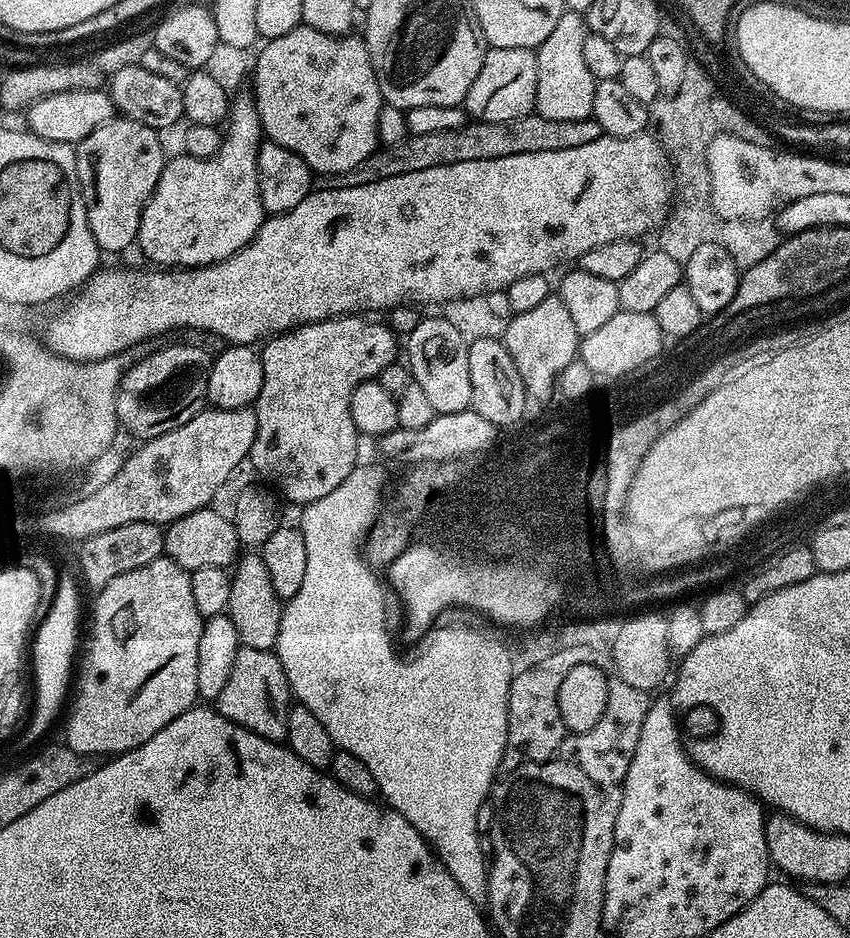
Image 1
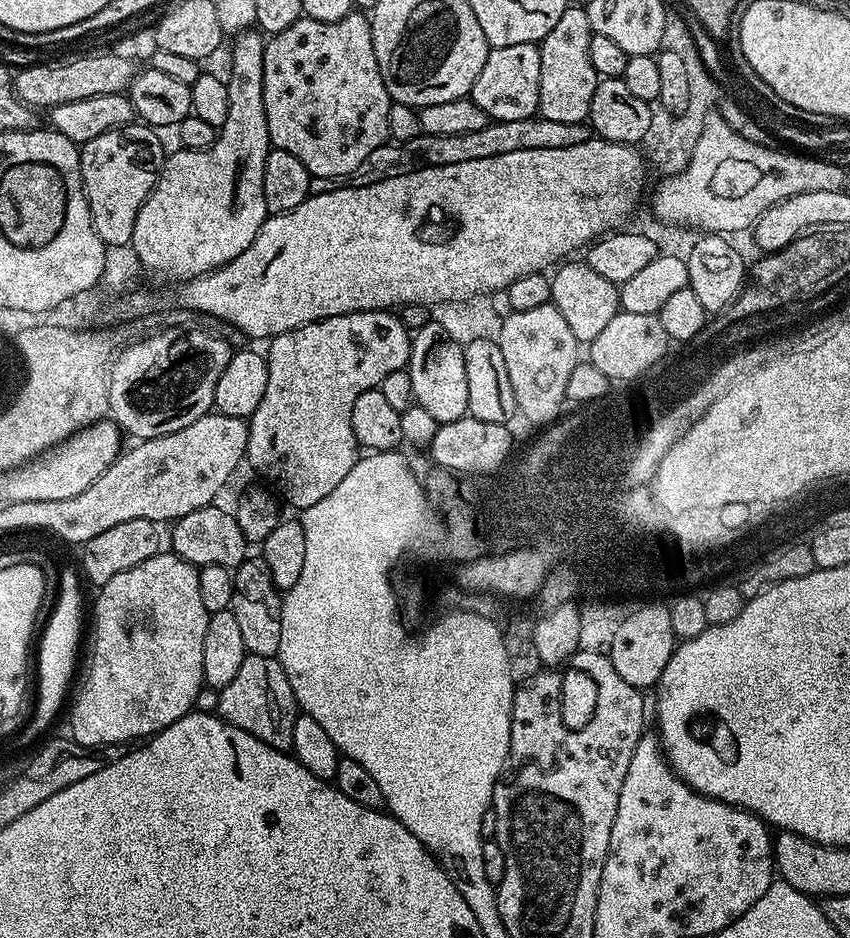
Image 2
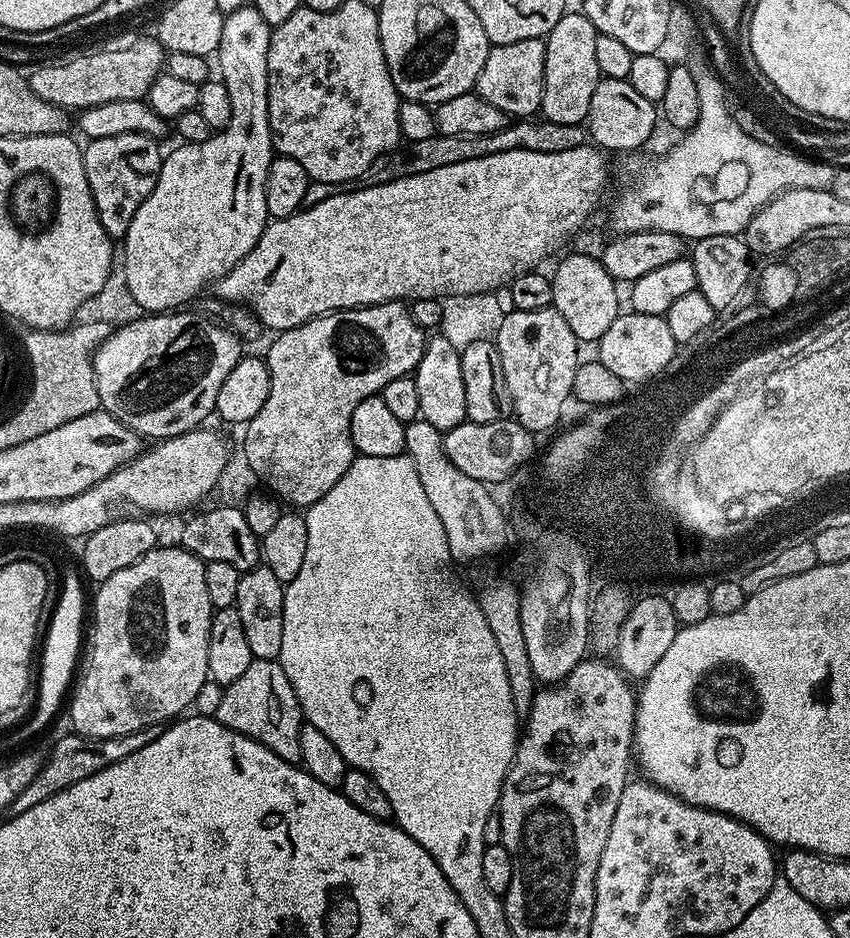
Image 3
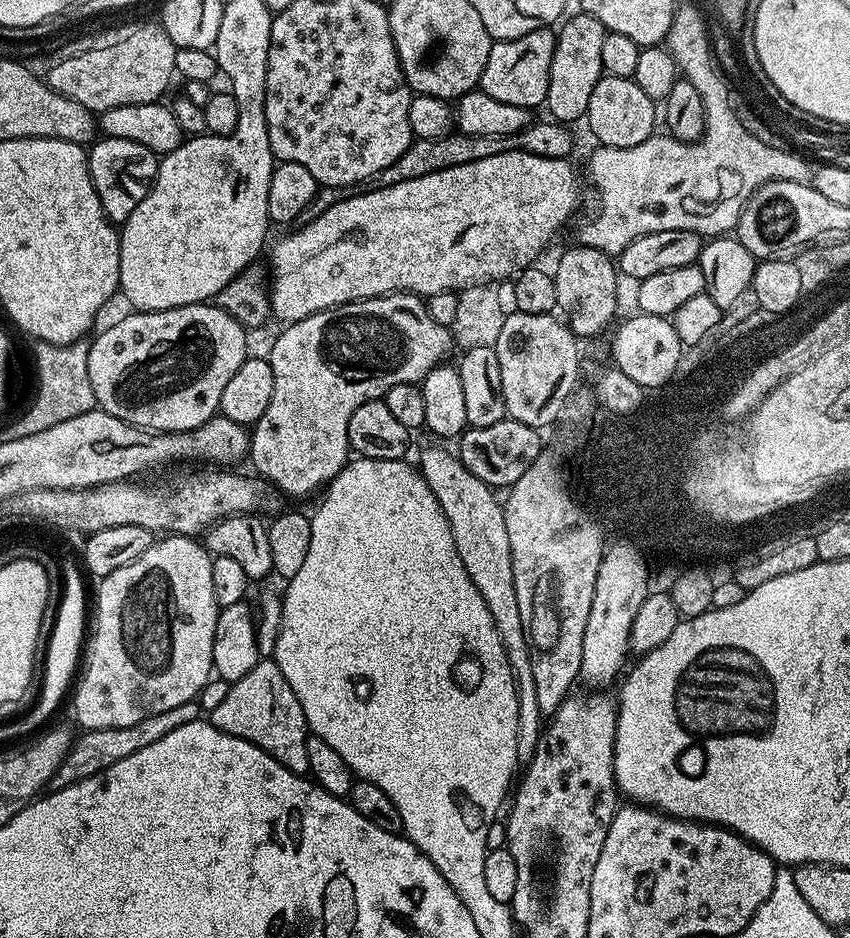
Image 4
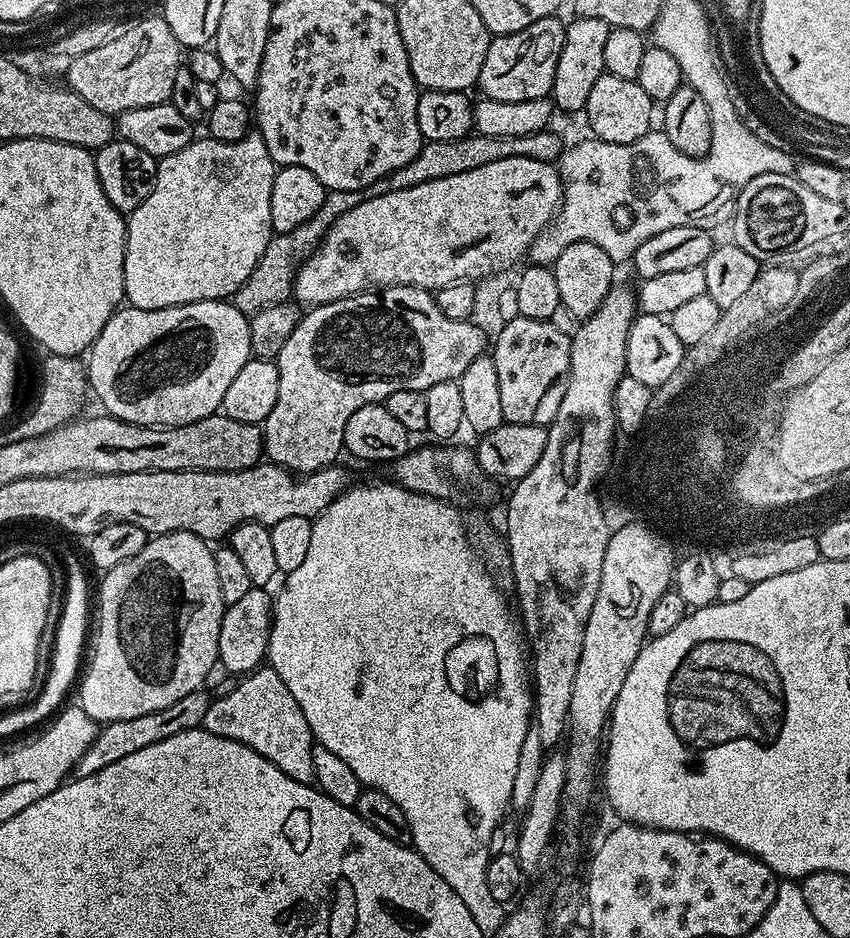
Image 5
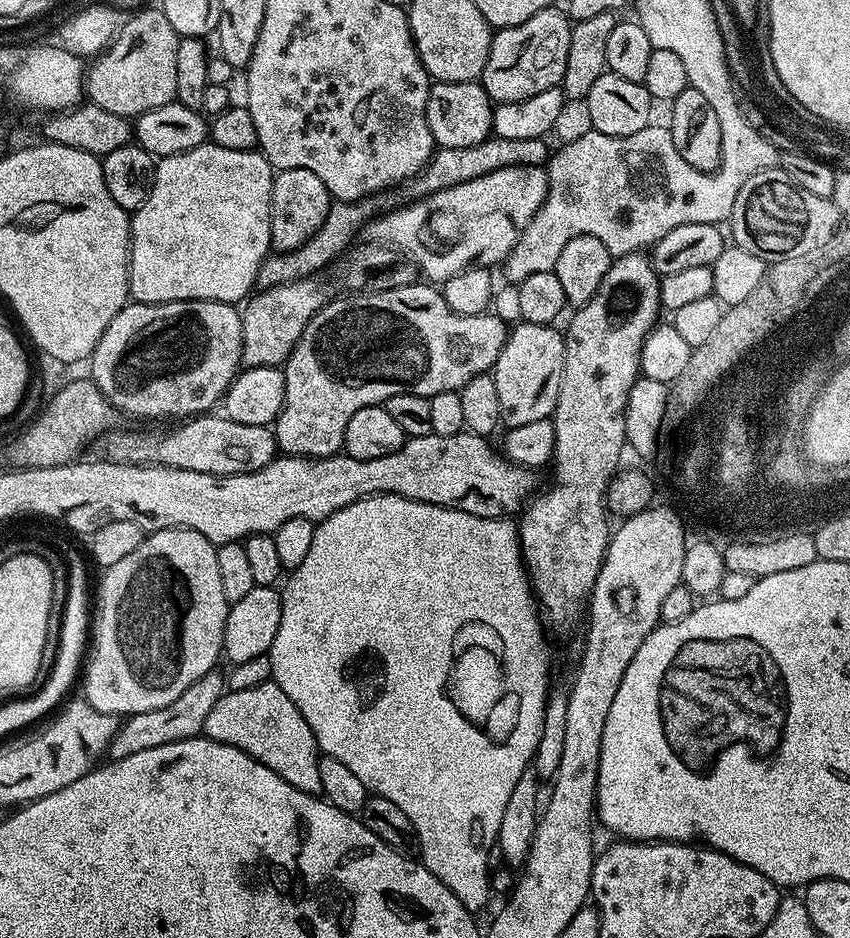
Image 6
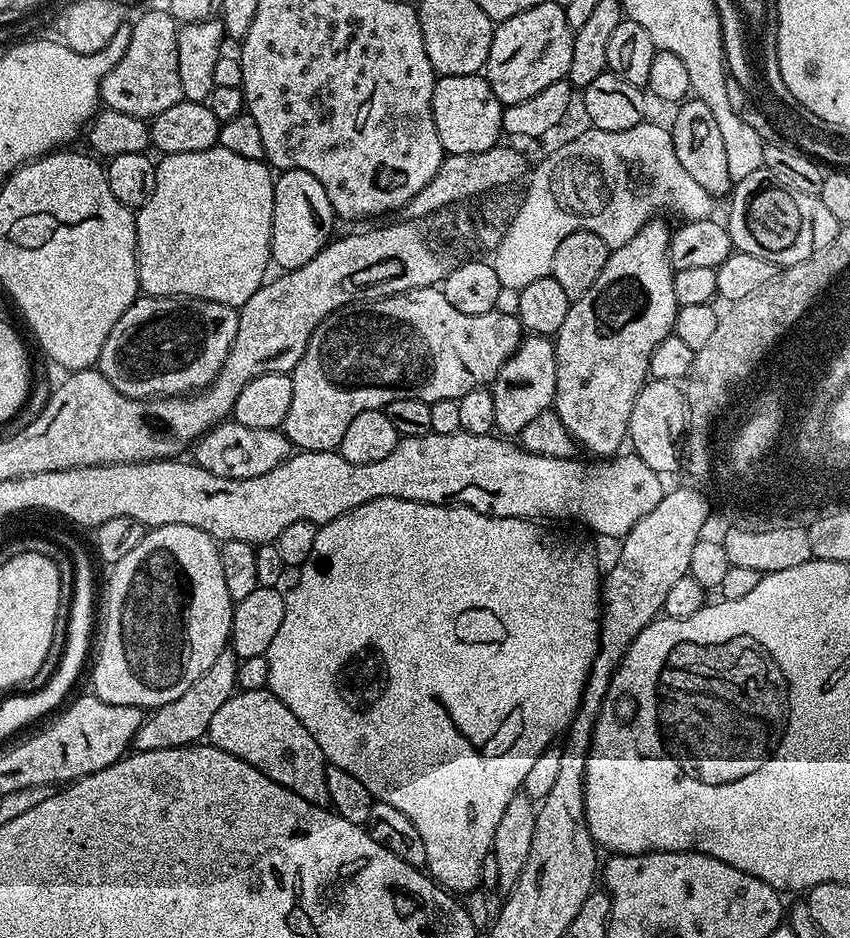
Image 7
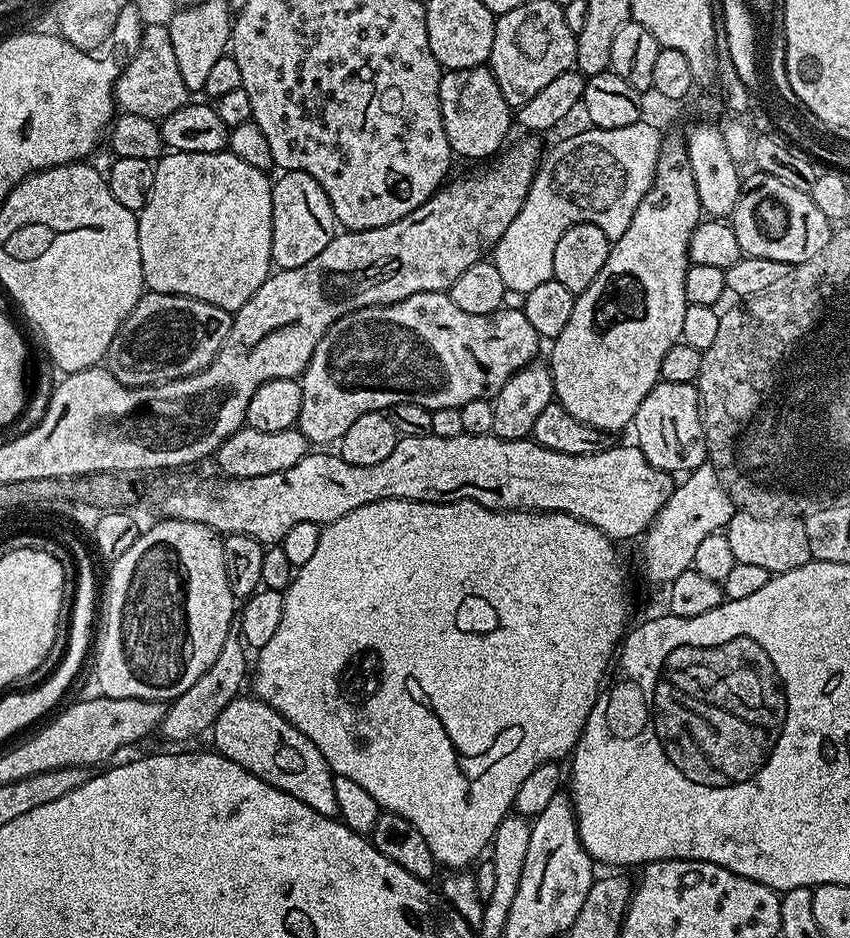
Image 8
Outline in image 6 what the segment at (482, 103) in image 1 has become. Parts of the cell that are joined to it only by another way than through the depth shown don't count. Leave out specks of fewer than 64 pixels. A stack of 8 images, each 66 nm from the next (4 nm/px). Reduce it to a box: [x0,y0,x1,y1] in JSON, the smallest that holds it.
[479,8,572,102]

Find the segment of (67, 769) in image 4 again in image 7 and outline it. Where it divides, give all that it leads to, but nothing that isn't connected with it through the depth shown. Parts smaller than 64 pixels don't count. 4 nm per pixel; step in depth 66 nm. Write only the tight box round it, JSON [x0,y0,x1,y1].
[132,650,241,752]

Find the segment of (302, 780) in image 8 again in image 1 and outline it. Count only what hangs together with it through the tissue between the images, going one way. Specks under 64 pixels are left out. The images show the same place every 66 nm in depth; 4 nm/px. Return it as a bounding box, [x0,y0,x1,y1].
[214,646,293,742]

